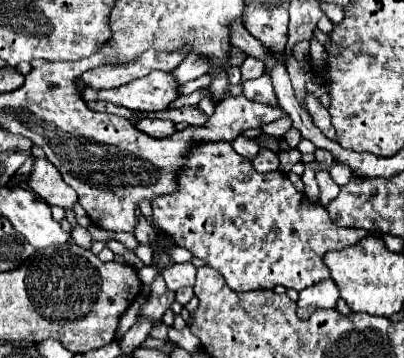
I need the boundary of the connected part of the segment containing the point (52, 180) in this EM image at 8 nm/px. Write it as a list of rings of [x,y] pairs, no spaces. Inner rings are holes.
[[[36,159],[32,165],[32,171],[28,175],[28,185],[30,189],[44,199],[48,205],[60,205],[60,207],[70,207],[76,203],[76,195],[72,187],[68,187],[58,173],[58,169],[48,161],[48,159]]]

